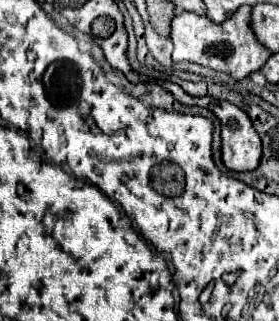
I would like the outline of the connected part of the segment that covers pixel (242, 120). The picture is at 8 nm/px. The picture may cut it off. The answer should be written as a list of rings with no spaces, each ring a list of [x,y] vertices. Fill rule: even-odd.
[[[175,84],[171,86],[171,94],[179,102],[189,104],[189,106],[203,106],[203,108],[211,110],[219,118],[219,122],[221,122],[221,160],[223,160],[225,168],[229,168],[233,172],[245,172],[245,170],[255,170],[257,168],[257,164],[261,160],[261,138],[257,136],[255,128],[251,126],[249,116],[241,108],[233,106],[231,102],[219,102],[219,100],[209,98],[209,96],[193,98],[183,88],[179,88]]]

